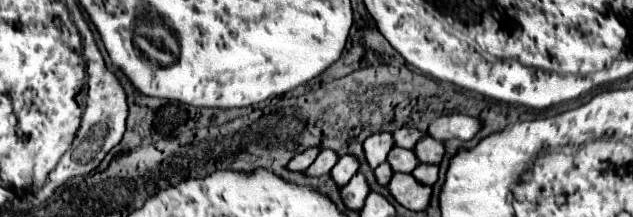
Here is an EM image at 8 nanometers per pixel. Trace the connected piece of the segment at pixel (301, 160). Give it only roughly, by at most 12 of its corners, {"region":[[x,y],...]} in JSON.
{"region":[[310,148],[294,156],[288,162],[288,170],[304,172],[314,158],[318,148]]}

